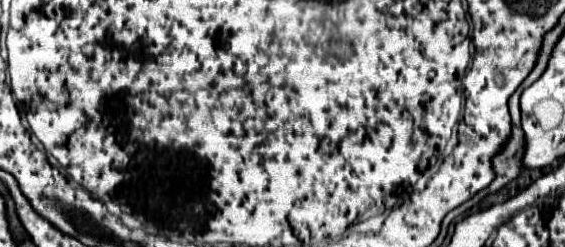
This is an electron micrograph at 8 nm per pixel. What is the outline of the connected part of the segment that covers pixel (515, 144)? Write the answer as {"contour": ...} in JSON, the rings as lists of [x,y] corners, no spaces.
{"contour":[[[514,93],[510,97],[510,115],[512,115],[512,137],[502,149],[502,153],[494,157],[496,179],[488,185],[488,189],[484,189],[484,197],[502,189],[506,183],[516,179],[522,171],[522,153],[526,149],[526,141],[520,127],[520,93]]]}

